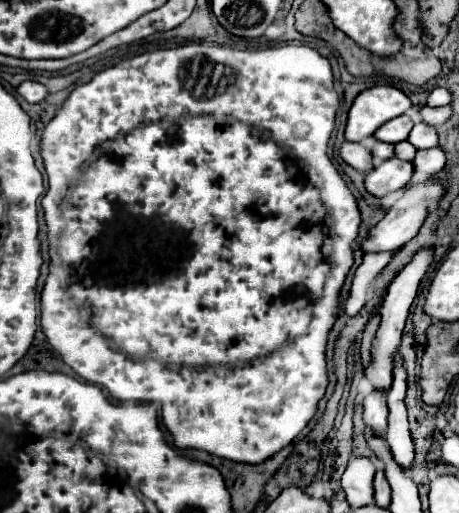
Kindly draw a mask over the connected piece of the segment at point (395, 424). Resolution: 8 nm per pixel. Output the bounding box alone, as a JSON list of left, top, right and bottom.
[386,356,414,470]

